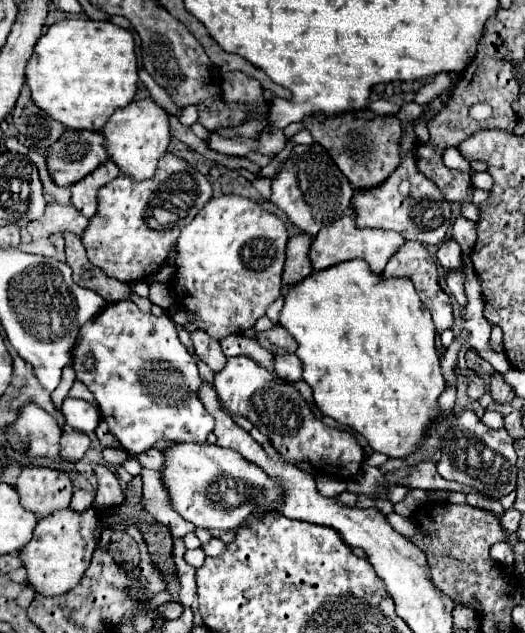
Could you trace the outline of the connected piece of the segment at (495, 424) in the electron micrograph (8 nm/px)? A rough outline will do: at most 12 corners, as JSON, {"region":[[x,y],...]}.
{"region":[[485,412],[481,422],[487,428],[503,428],[499,412]]}

